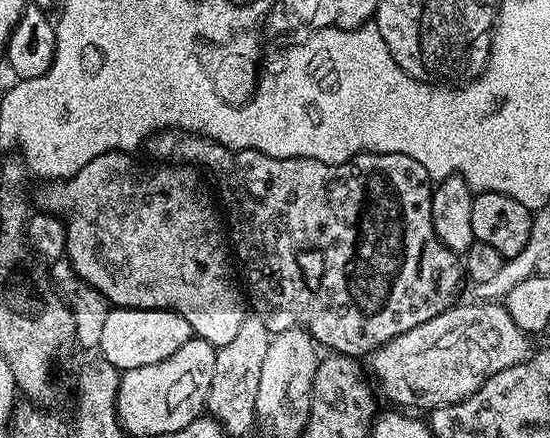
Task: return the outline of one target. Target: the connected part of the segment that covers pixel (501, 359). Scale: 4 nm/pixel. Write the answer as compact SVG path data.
M476 302L480 304L455 304L451 308L443 311L442 314L436 315L434 318L430 318L430 321L420 323L414 327L413 330L407 331L406 334L399 335L398 338L394 338L390 343L384 343L380 348L376 348L373 353L369 355L368 365L369 371L373 372L375 378L378 380L386 397L390 398L394 403L393 405L416 410L412 408L420 408L425 412L431 412L435 408L441 408L444 405L450 405L454 402L462 401L469 397L470 394L476 393L478 389L496 373L500 373L504 369L508 369L512 365L520 364L521 361L528 358L531 353L532 346L530 346L529 335L524 333L520 327L516 326L513 318L511 318L509 312L505 310L502 304L496 302Z

